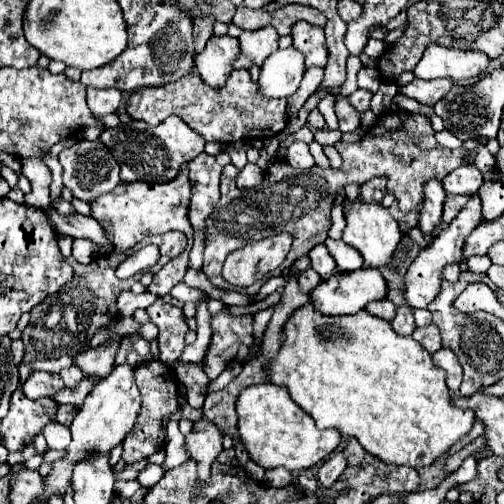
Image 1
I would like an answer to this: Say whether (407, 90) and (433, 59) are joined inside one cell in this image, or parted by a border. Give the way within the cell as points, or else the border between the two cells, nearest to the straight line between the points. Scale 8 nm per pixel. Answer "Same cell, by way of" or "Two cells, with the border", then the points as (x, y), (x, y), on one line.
Two cells, with the border (416, 77), (423, 80), (450, 78), (453, 82)

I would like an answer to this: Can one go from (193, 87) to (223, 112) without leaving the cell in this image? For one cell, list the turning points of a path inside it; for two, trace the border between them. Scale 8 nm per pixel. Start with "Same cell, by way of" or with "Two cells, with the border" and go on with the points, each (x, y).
Same cell, by way of (207, 101)

